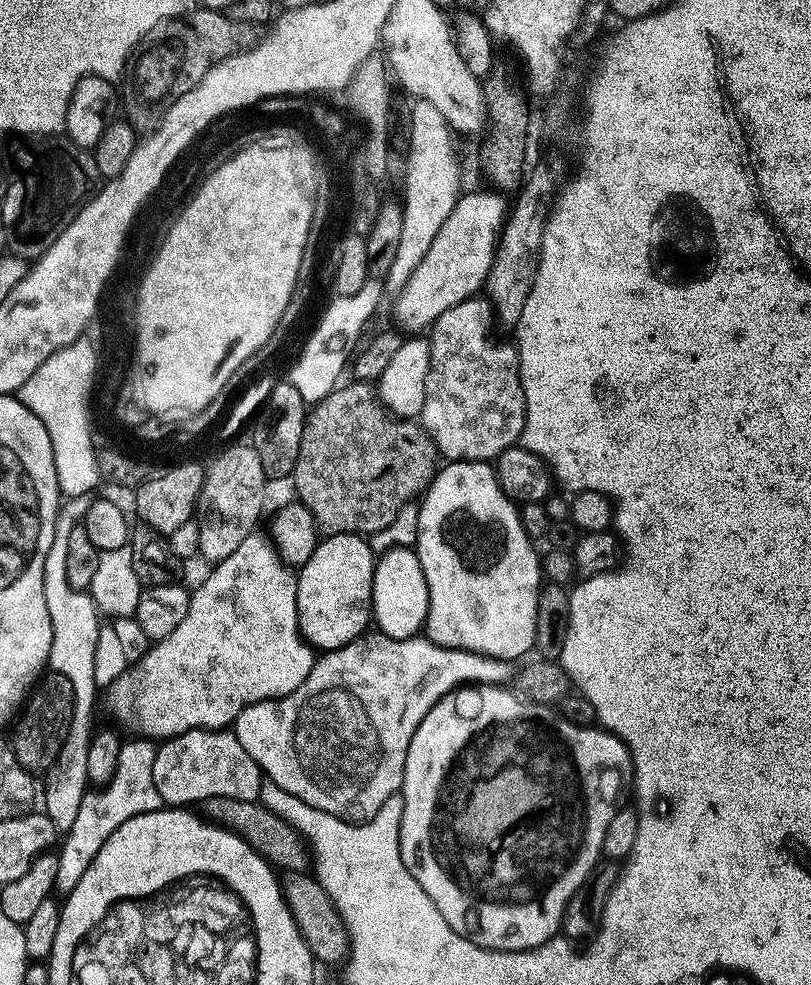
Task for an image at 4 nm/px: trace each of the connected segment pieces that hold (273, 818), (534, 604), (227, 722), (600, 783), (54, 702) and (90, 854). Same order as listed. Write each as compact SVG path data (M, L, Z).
M210 798L205 804L199 805L199 815L217 828L225 828L238 838L245 840L266 863L281 873L305 872L313 867L314 857L307 840L301 836L290 822L278 818L274 810L270 810L259 802L238 802L234 798Z
M461 460L449 463L437 471L436 479L424 493L420 507L420 529L415 545L415 551L420 554L420 565L426 574L426 586L430 590L430 610L426 636L443 648L453 648L459 652L473 652L479 656L489 656L491 660L510 660L520 662L520 659L537 647L536 627L538 626L539 598L542 589L542 556L536 553L537 545L526 534L526 526L522 526L520 508L502 490L496 477L496 469L491 463L475 460Z
M253 534L220 564L211 569L200 589L192 592L190 614L170 638L153 643L148 654L118 682L107 689L108 708L122 723L132 724L155 742L172 740L187 732L205 728L211 732L228 730L246 710L267 700L281 700L314 670L318 656L300 634L298 622L298 576L284 563L267 535Z
M469 686L458 688L426 716L426 722L418 726L418 734L414 734L414 742L410 742L410 754L406 758L406 774L404 775L404 813L400 823L400 849L402 862L406 862L406 870L430 894L430 902L438 906L438 914L446 918L446 922L462 938L474 942L479 948L488 952L522 952L532 954L535 948L548 944L557 935L561 935L564 927L566 906L582 890L582 886L592 877L604 856L606 832L610 830L610 822L614 822L616 813L621 807L620 799L624 796L624 783L629 783L632 772L632 756L628 753L628 745L615 736L613 732L605 732L599 726L583 728L572 720L556 713L555 707L538 704L504 686Z
M49 671L37 683L26 707L19 713L18 719L11 729L13 732L12 736L10 735L10 743L22 769L28 771L32 777L43 777L56 767L60 751L64 749L64 743L72 725L75 705L74 686L68 679L62 678L62 674Z
M121 749L119 768L115 778L107 785L102 794L89 792L84 796L82 807L78 810L77 821L74 822L72 831L65 835L59 851L57 893L67 896L77 888L87 870L92 865L94 858L101 853L102 846L110 837L128 821L148 813L156 813L163 809L164 803L158 788L154 785L154 762L156 761L155 749L128 750Z

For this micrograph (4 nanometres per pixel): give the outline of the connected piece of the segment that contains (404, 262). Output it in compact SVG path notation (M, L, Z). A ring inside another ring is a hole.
M429 105L418 106L413 109L413 136L411 138L411 175L404 181L402 191L402 205L404 209L404 223L402 242L399 243L398 256L394 266L386 277L386 292L389 297L396 298L410 282L411 276L422 264L426 254L434 240L438 237L442 226L445 226L451 212L462 195L459 181L462 178L462 168L456 156L444 144L438 144L433 148L428 140L436 135L446 132L446 126L440 115L436 114ZM420 107L420 108L418 108Z

